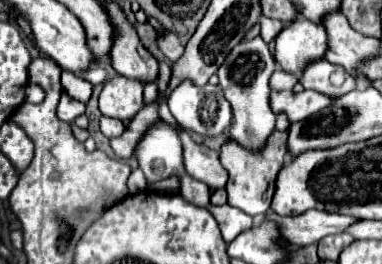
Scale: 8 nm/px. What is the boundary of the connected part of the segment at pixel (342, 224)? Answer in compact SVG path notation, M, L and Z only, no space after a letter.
M308 210L304 214L290 216L290 218L282 218L270 212L264 216L264 220L276 222L280 236L294 246L308 246L312 242L320 242L320 238L328 234L340 234L346 226L356 222L356 218L330 214L324 210Z

